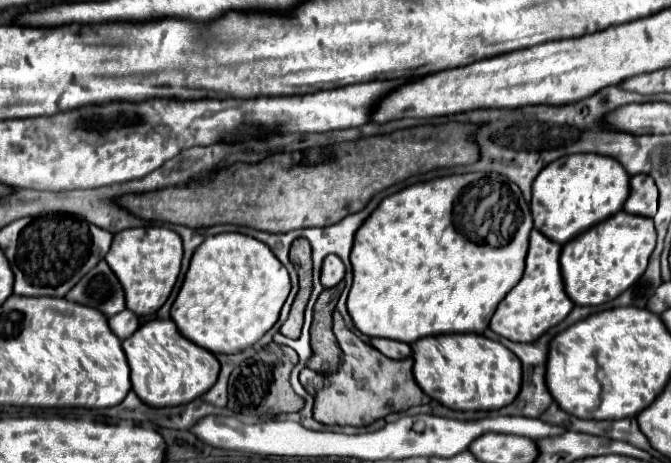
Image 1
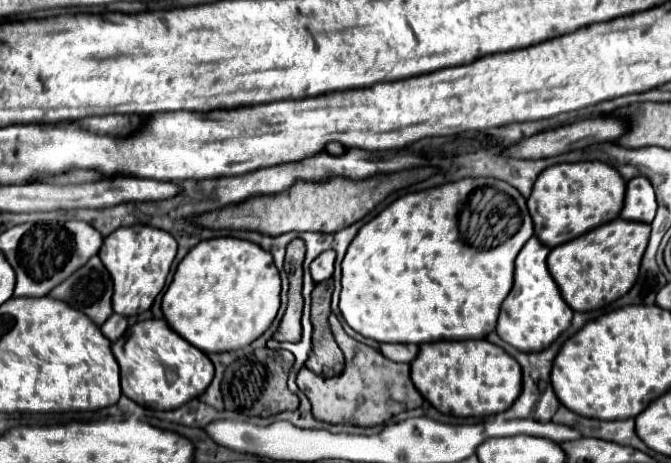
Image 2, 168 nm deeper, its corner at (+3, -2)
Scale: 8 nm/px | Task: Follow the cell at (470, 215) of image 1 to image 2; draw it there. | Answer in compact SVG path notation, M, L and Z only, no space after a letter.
M463 178L423 192L405 194L359 230L341 262L339 310L345 322L377 342L439 342L485 338L495 330L499 310L513 288L515 258L533 236L525 198L497 178Z

